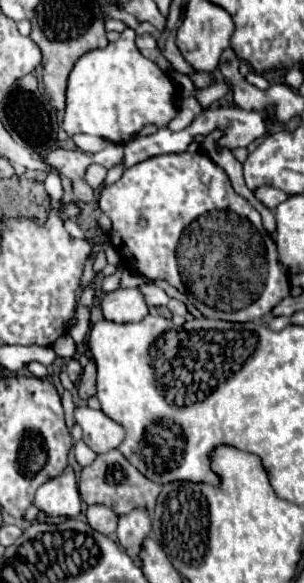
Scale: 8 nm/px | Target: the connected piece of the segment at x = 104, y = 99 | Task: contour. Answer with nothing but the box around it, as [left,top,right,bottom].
[63,28,177,144]

